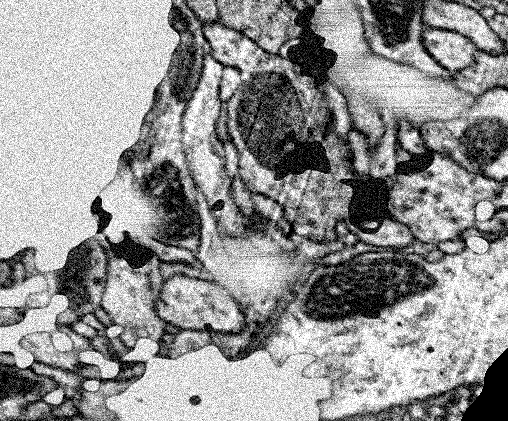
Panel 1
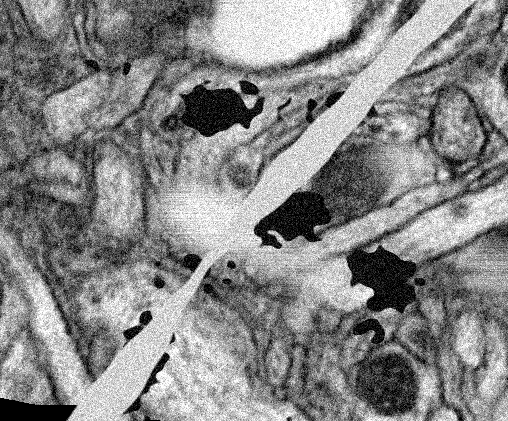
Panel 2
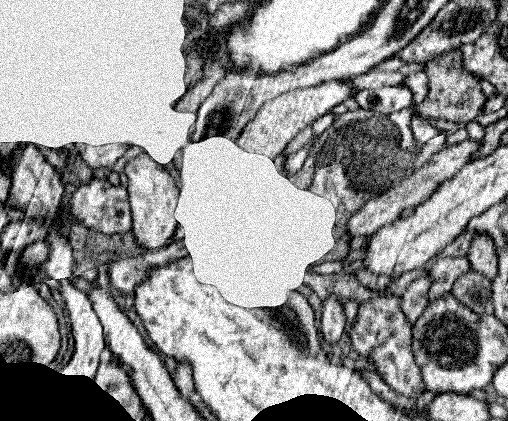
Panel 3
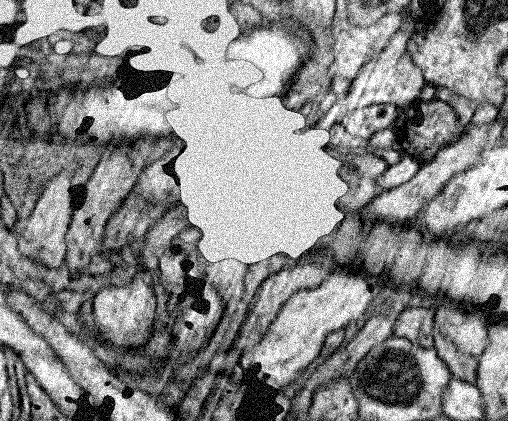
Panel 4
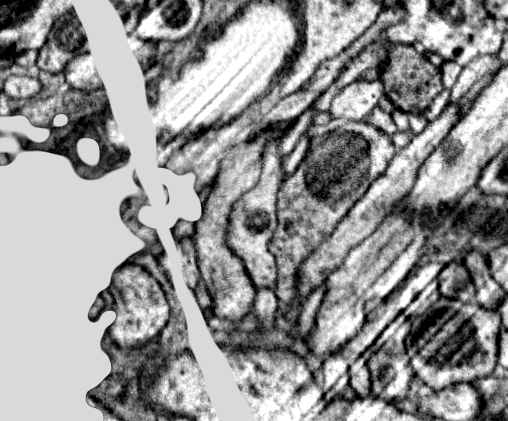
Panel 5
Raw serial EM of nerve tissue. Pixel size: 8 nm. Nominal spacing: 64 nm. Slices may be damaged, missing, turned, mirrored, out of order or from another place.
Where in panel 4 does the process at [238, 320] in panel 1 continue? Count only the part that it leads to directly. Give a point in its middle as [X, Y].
[125, 314]

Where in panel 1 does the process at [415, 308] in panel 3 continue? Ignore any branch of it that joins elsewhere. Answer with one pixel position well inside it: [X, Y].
[410, 137]

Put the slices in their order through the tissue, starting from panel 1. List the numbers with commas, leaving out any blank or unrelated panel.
1, 3, 2, 5, 4

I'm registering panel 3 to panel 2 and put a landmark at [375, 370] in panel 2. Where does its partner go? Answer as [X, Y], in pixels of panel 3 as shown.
[429, 328]

